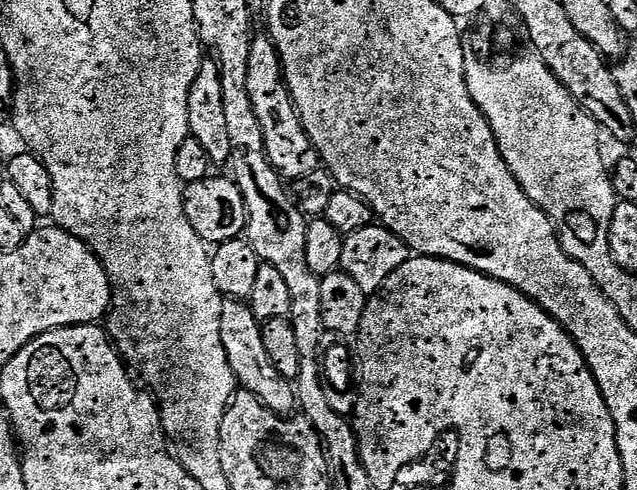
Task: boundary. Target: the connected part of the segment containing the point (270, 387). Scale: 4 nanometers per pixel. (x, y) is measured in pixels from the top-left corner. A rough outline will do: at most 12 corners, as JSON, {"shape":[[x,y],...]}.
{"shape":[[248,302],[221,304],[221,340],[233,378],[286,417],[299,395],[267,357]]}

